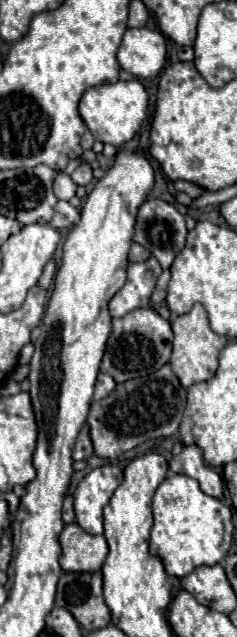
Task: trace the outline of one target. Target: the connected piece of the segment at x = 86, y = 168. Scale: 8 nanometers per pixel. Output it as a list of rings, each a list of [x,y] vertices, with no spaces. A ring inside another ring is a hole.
[[[82,163],[82,165],[78,165],[76,167],[76,171],[70,175],[72,177],[72,181],[76,183],[76,185],[90,185],[92,183],[92,169],[90,169],[90,165],[88,163]]]

